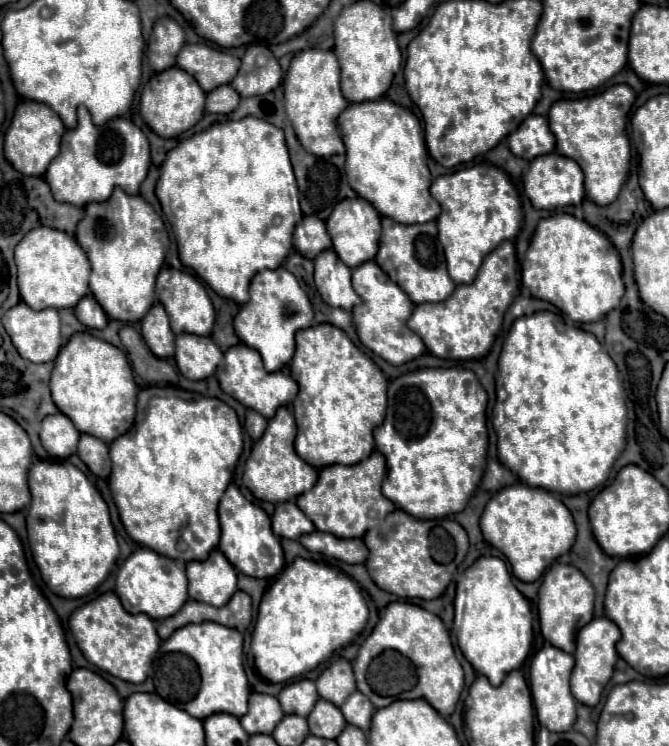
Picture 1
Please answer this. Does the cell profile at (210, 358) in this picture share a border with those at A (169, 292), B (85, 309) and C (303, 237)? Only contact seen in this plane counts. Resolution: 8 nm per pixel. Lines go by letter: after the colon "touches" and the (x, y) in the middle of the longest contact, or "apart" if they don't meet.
A: touches (193, 334)
B: apart
C: apart

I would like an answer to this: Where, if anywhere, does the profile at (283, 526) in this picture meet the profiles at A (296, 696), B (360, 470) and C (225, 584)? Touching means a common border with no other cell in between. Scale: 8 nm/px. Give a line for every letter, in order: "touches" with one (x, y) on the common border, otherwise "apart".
A: apart
B: touches (305, 514)
C: apart

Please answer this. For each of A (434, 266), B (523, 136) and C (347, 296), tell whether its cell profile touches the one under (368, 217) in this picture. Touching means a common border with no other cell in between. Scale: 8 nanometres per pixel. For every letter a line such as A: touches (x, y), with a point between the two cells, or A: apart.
A: touches (379, 237)
B: apart
C: touches (340, 258)

